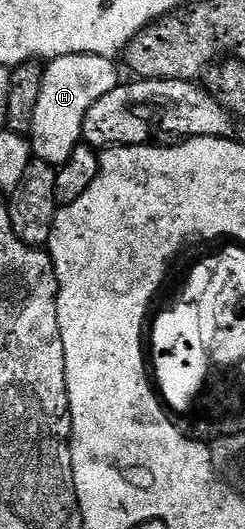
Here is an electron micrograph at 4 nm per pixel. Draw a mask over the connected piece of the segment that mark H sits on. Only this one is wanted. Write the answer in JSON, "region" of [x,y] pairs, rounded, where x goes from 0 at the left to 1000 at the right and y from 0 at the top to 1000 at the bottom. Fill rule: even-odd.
{"region":[[[286,102],[192,115],[171,147],[171,170],[155,176],[155,200],[139,200],[139,223],[122,263],[143,301],[216,314],[261,310],[335,268],[335,231],[351,216],[416,178],[449,178],[494,157],[498,144],[473,130],[469,112],[437,106]]]}

